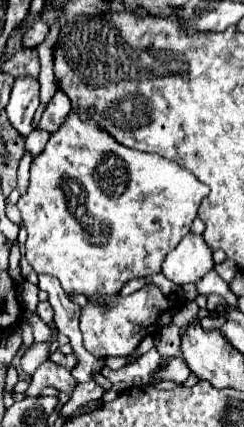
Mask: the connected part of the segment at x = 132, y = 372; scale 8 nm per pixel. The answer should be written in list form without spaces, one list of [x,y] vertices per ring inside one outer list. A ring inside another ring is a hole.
[[[151,349],[147,351],[143,357],[139,357],[133,365],[127,365],[119,371],[113,371],[109,367],[103,367],[101,369],[101,375],[111,381],[113,385],[127,385],[127,387],[133,387],[133,385],[147,385],[153,371],[159,367],[159,361],[161,361],[161,355],[157,349]]]

